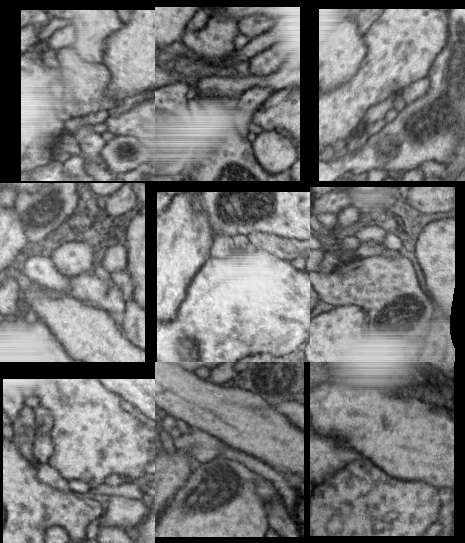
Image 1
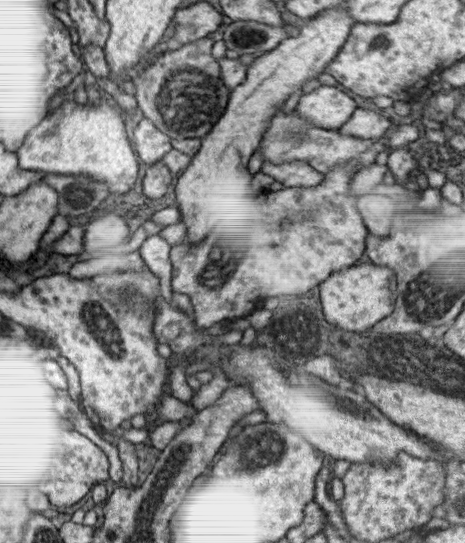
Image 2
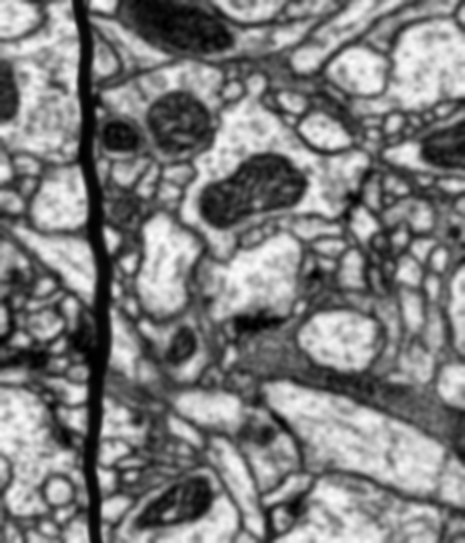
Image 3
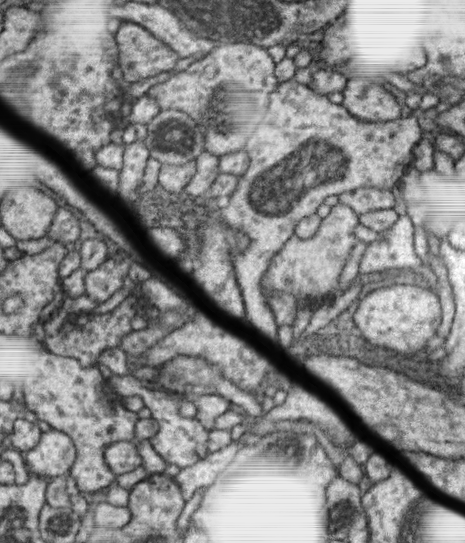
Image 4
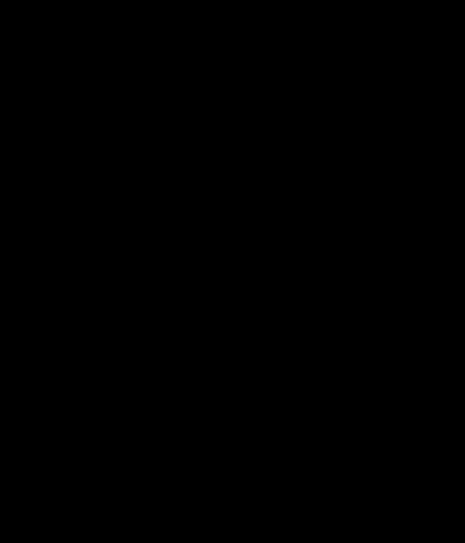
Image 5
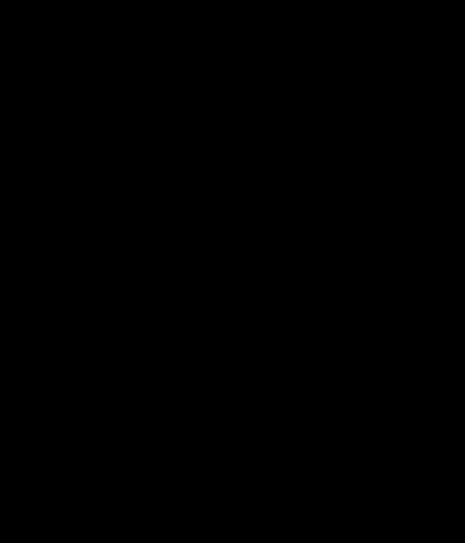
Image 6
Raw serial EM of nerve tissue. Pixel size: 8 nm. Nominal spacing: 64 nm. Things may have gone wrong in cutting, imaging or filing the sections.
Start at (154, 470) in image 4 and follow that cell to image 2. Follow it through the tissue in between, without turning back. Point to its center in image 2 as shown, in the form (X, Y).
(77, 464)

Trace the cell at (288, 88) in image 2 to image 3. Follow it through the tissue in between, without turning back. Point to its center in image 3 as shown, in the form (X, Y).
(170, 252)

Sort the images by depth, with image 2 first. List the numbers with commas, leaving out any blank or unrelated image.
2, 1, 3, 4

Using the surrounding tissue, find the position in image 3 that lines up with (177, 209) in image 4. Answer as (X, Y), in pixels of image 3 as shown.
(127, 206)

